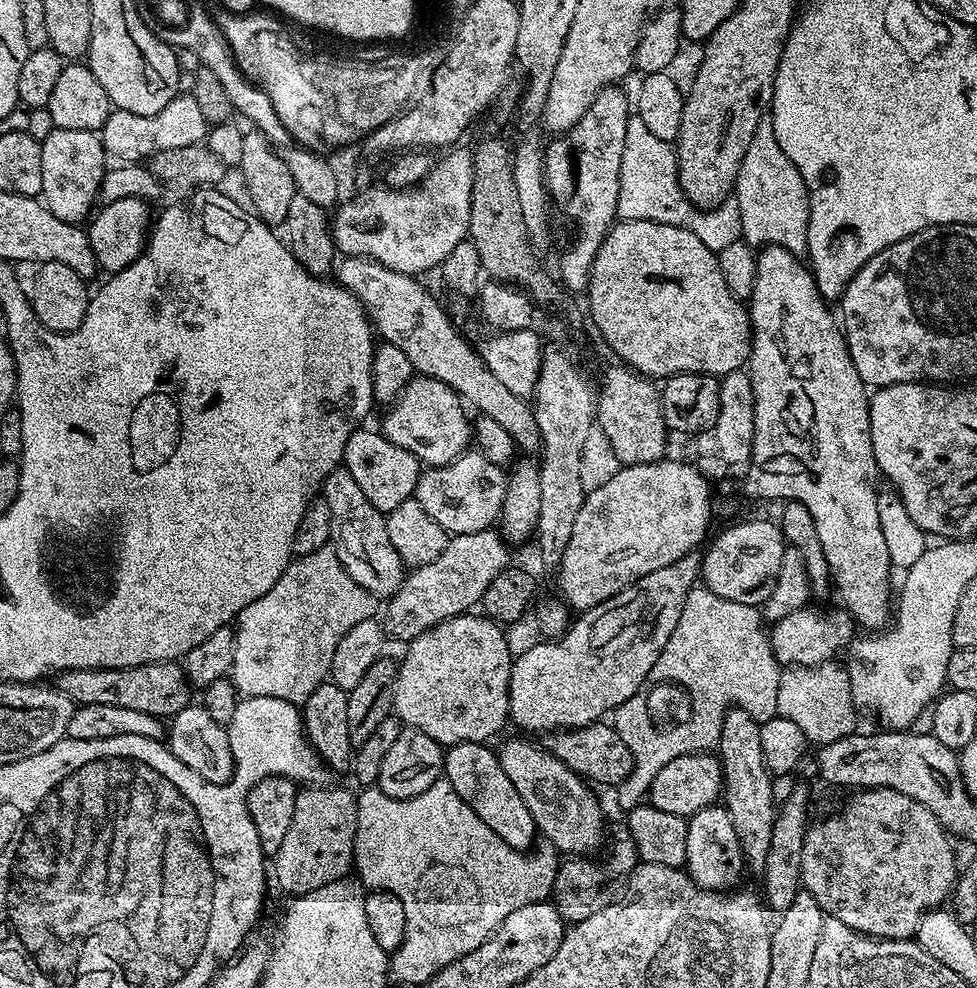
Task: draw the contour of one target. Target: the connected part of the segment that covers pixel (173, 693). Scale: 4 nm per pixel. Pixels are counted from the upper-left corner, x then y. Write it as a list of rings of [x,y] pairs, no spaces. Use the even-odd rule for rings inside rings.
[[[163,660],[160,664],[143,664],[129,668],[79,668],[59,673],[58,687],[66,698],[79,706],[123,706],[125,710],[142,710],[142,714],[171,718],[189,707],[190,685],[179,663]]]

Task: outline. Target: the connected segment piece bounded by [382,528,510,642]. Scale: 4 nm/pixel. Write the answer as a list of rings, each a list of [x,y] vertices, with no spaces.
[[[492,528],[474,534],[452,536],[448,541],[446,550],[442,550],[442,554],[438,554],[438,558],[434,558],[434,562],[426,562],[426,566],[411,569],[405,575],[402,586],[398,586],[398,590],[393,596],[387,597],[385,604],[388,605],[385,608],[383,605],[382,608],[382,616],[384,612],[384,620],[382,619],[384,632],[391,639],[393,636],[396,640],[407,642],[418,638],[418,634],[422,634],[450,618],[471,613],[475,609],[472,607],[475,604],[477,607],[483,601],[486,586],[490,586],[490,582],[494,582],[494,578],[498,578],[498,574],[502,574],[504,569],[509,567],[508,551],[510,551],[510,548],[503,535]]]

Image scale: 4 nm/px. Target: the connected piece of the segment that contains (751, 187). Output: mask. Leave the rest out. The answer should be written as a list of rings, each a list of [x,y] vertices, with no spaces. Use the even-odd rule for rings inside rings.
[[[765,114],[750,138],[750,150],[738,172],[734,199],[742,214],[742,239],[753,246],[782,246],[790,254],[803,257],[808,250],[808,187],[794,162],[786,158],[786,150],[774,138],[774,122]]]

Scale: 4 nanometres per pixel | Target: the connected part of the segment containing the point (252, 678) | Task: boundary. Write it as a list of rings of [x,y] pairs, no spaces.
[[[325,546],[305,556],[296,556],[285,570],[258,598],[258,602],[250,602],[246,610],[236,615],[234,621],[234,662],[230,679],[233,687],[241,697],[261,696],[262,698],[280,698],[297,706],[304,705],[318,690],[318,686],[329,679],[334,650],[338,650],[338,642],[342,642],[346,630],[358,626],[358,622],[371,620],[377,615],[378,600],[360,586],[340,565],[335,548]]]

